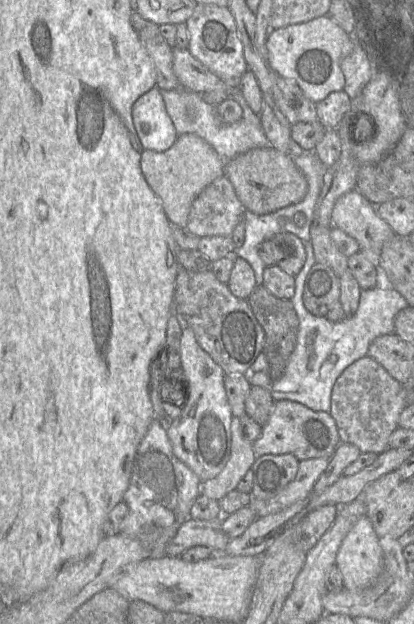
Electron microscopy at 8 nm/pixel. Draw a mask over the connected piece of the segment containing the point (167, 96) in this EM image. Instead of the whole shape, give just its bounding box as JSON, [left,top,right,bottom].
[160,88,268,163]

